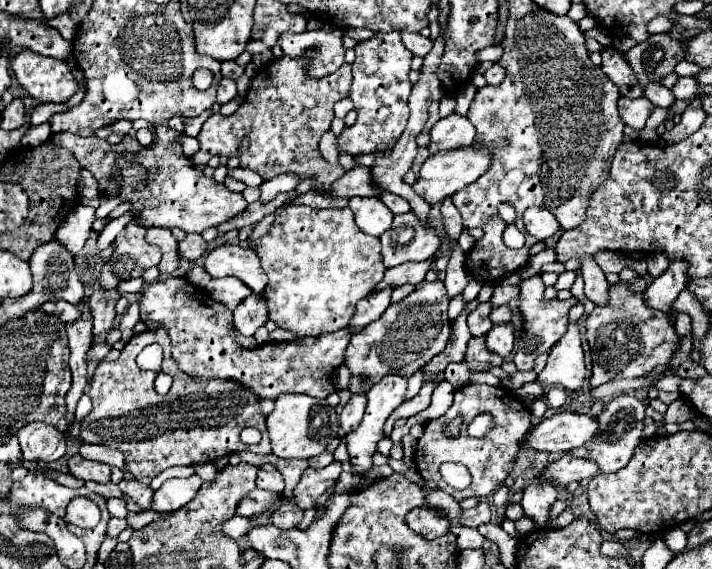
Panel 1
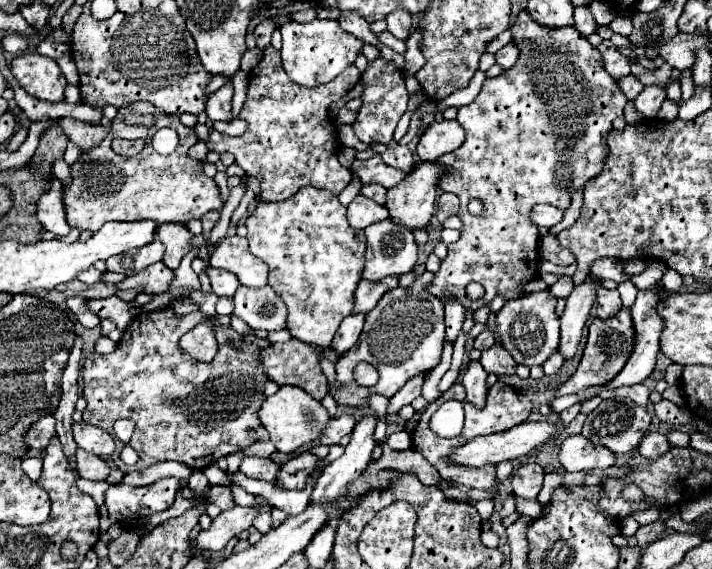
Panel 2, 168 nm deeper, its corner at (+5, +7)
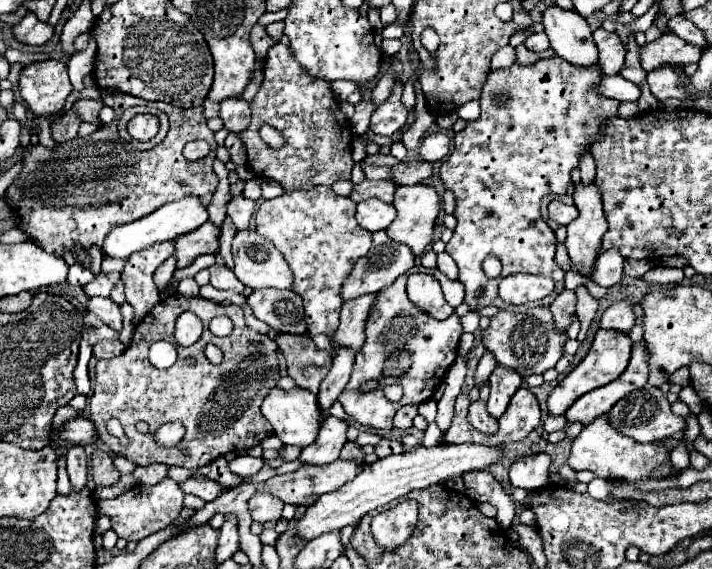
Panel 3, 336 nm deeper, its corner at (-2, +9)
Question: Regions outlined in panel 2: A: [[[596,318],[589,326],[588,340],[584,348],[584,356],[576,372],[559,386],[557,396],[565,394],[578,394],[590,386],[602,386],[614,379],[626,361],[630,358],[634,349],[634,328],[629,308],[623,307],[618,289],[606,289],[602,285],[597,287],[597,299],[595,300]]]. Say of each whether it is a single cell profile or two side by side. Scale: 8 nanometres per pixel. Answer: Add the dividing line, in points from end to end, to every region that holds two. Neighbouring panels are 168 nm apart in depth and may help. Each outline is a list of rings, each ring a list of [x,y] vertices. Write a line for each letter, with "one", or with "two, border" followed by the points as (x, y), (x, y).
A: two, border (622, 306), (611, 317), (606, 319), (596, 317)

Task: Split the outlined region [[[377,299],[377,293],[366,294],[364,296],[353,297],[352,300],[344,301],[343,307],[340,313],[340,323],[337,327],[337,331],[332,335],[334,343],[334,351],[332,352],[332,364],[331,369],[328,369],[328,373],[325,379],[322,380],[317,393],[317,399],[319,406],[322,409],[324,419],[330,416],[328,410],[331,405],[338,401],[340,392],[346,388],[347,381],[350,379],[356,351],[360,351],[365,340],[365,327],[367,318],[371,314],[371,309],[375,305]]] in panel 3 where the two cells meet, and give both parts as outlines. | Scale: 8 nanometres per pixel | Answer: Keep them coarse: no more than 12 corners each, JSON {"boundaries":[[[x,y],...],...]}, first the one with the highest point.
{"boundaries":[[[377,293],[344,301],[332,335],[339,347],[360,351]],[[339,347],[317,393],[324,419],[353,370],[356,351]]]}

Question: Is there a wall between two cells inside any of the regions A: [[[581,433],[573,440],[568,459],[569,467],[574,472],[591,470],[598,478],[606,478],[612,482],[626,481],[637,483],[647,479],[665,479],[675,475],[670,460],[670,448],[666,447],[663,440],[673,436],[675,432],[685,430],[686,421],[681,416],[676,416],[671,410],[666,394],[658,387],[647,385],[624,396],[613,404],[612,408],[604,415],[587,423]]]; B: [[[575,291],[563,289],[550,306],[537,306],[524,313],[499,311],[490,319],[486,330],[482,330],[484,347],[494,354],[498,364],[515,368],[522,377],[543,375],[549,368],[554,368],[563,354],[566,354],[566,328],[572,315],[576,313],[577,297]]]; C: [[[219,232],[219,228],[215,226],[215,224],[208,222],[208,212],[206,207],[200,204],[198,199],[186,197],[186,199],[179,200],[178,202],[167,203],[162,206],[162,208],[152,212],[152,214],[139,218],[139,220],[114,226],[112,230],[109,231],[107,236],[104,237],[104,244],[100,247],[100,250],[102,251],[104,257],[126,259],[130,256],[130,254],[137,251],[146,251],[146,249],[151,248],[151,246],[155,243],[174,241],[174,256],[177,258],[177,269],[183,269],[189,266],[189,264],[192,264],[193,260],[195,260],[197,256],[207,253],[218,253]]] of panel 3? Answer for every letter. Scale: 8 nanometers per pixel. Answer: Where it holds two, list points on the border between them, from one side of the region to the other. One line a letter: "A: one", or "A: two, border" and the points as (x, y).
A: two, border (604, 415), (612, 428), (636, 441), (641, 443), (648, 441), (662, 442)
B: two, border (548, 306), (554, 323), (560, 329), (565, 330)
C: two, border (207, 221), (189, 231), (181, 233), (174, 241)

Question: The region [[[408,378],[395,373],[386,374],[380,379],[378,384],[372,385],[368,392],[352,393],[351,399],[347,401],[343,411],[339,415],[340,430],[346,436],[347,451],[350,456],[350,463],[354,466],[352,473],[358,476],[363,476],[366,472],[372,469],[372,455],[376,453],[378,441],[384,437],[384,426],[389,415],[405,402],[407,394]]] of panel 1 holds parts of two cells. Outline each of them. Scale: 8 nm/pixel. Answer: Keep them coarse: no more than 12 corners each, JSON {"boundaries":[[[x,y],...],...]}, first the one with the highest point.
{"boundaries":[[[395,373],[366,392],[364,417],[345,435],[353,474],[372,469],[385,423],[406,401],[408,378]],[[366,392],[352,394],[339,415],[343,435],[357,429],[365,414]]]}

